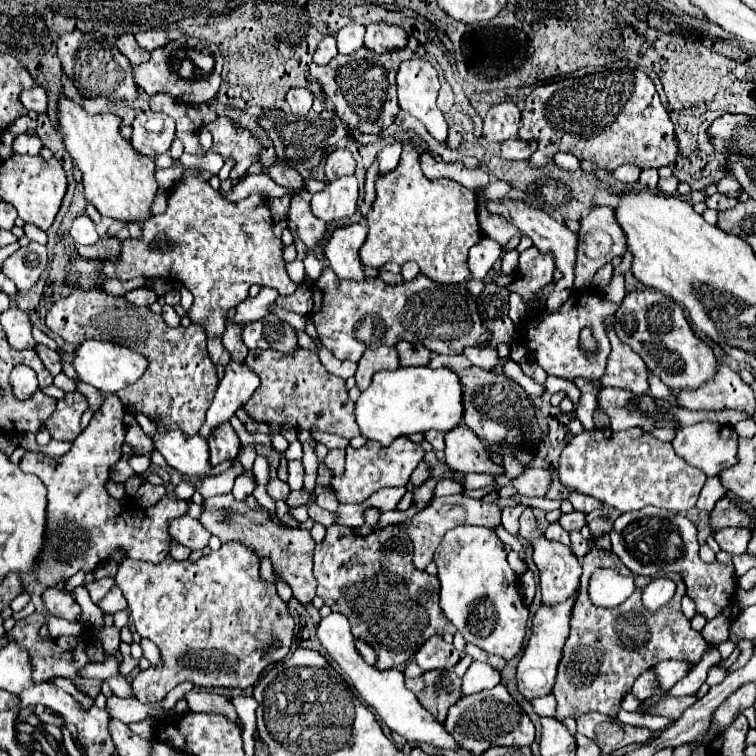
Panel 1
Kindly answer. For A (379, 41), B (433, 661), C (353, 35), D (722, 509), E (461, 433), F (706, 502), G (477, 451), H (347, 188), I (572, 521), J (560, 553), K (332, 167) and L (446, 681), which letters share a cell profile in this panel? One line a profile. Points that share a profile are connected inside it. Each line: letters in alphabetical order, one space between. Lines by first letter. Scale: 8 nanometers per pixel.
A
B
C
D
E G
F
H
I
J
K
L

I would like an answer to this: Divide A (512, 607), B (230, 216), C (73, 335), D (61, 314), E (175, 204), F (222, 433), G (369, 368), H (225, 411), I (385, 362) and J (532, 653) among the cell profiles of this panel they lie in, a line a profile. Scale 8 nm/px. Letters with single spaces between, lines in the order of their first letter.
A
B E
C D
F
G I
H
J

